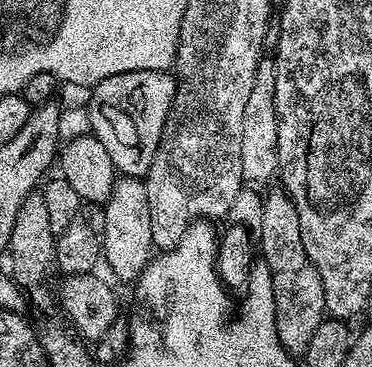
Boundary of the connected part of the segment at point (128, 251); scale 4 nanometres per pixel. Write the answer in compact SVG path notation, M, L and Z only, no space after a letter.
M121 176L113 183L111 196L103 203L107 232L103 232L103 262L121 282L136 283L137 277L155 257L151 236L151 207L147 205L147 188L139 178Z

